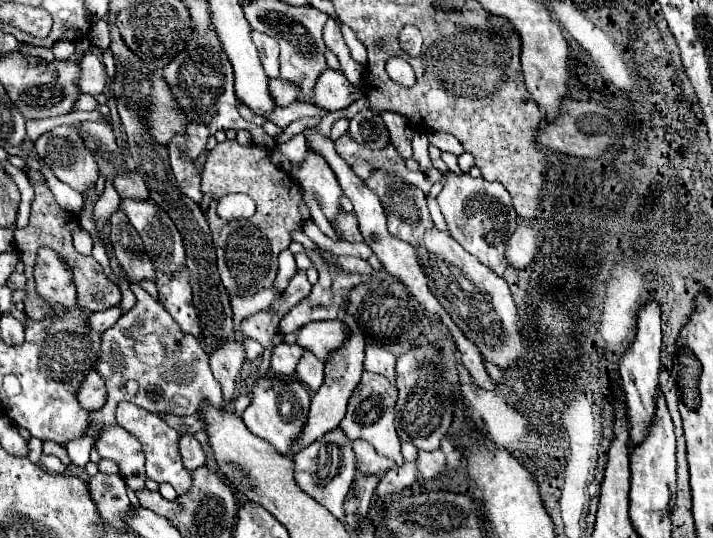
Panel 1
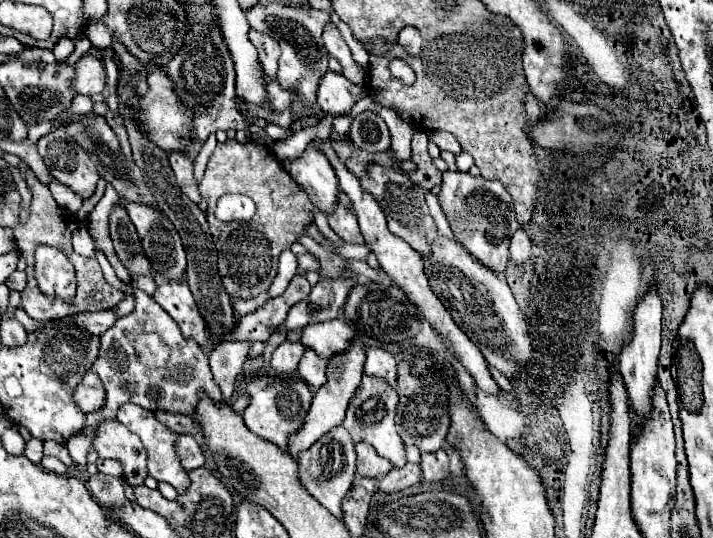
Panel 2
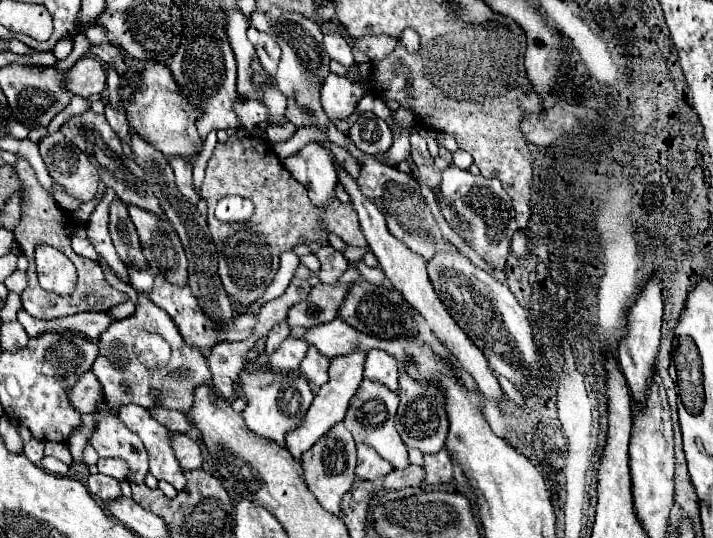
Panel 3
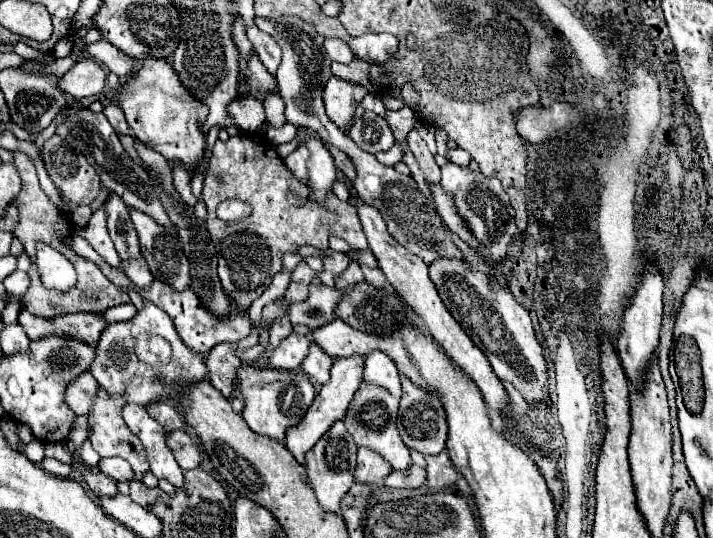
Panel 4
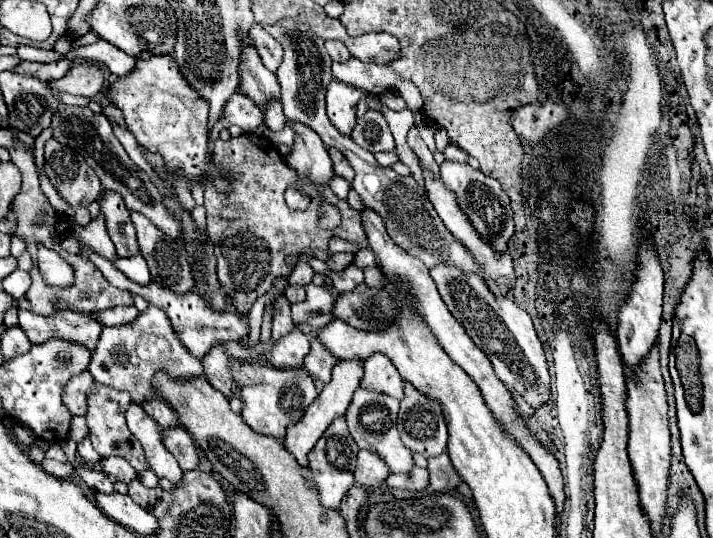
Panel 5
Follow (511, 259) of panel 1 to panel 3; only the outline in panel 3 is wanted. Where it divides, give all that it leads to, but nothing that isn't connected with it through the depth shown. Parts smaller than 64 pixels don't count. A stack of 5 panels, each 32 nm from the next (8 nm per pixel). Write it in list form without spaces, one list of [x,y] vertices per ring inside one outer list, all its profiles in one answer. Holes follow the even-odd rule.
[[[518,230],[514,236],[512,236],[512,246],[510,246],[510,252],[516,260],[524,260],[528,256],[528,246],[530,246],[530,240],[526,236],[524,230]]]

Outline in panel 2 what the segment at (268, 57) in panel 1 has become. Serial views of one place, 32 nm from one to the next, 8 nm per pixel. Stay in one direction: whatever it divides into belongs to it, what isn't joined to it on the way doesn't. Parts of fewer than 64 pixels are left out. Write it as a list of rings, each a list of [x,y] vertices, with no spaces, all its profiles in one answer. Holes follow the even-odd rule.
[[[250,30],[250,40],[258,48],[258,56],[262,62],[262,68],[268,78],[276,78],[278,74],[278,56],[280,56],[280,46],[274,38],[268,34],[260,34],[256,30]]]

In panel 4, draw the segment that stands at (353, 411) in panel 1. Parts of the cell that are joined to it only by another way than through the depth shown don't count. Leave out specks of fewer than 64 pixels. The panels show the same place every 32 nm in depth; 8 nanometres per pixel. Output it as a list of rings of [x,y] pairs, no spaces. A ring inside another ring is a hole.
[[[362,382],[350,402],[344,424],[346,424],[348,432],[354,436],[354,442],[358,446],[368,446],[368,448],[376,450],[386,462],[390,462],[390,466],[394,470],[406,470],[412,466],[412,462],[410,462],[410,452],[404,446],[404,442],[396,430],[396,424],[394,424],[396,412],[398,412],[398,402],[400,400],[396,396],[392,396],[390,392],[386,392],[384,388],[380,388],[376,384]]]

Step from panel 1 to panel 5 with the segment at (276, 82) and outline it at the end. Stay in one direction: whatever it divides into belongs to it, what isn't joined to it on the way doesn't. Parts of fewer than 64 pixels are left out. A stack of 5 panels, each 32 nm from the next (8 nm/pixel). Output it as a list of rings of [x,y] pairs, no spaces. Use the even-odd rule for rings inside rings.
[[[268,100],[264,122],[270,130],[282,130],[286,126],[286,116],[282,112],[282,102],[280,100]]]

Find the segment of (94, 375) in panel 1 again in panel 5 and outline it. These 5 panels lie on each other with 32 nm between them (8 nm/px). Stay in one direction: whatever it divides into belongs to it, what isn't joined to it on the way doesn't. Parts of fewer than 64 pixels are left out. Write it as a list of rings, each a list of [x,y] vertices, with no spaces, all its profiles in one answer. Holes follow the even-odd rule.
[[[82,372],[80,376],[74,376],[66,386],[64,386],[64,404],[72,414],[86,414],[88,410],[88,396],[92,394],[94,378],[90,372]]]

